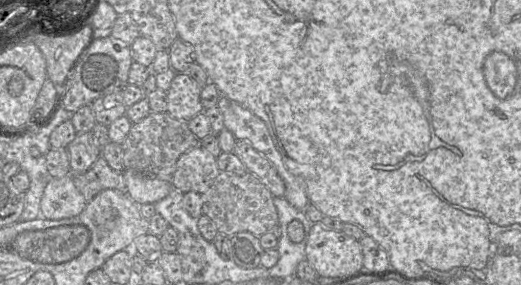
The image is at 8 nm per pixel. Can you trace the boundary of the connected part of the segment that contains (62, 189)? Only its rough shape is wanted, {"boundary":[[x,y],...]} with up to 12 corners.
{"boundary":[[73,175],[52,178],[40,201],[49,220],[79,215],[86,200]]}

